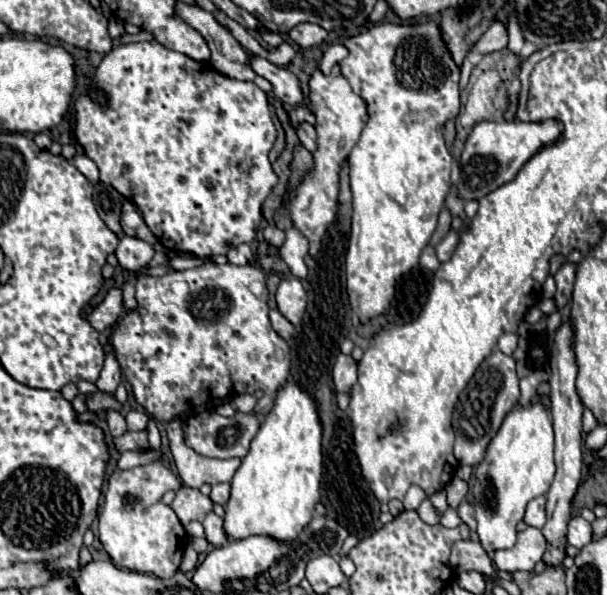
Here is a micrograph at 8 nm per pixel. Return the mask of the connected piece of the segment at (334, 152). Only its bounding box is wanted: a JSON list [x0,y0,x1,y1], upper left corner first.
[290,66,366,256]

